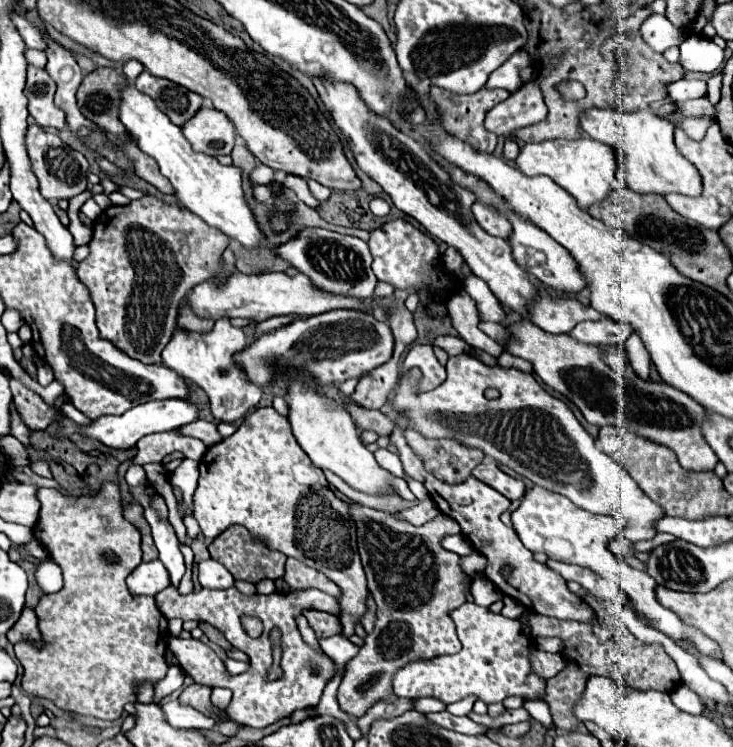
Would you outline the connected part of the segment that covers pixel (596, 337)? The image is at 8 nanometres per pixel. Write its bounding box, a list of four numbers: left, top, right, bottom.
[569,319,633,345]

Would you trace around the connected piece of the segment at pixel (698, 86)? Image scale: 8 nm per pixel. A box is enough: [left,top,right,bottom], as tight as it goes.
[669,79,707,103]

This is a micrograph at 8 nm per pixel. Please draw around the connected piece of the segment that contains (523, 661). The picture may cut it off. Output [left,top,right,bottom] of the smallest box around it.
[393,603,545,705]

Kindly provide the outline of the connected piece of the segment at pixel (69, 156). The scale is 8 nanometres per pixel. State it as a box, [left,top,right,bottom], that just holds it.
[27,125,89,201]

